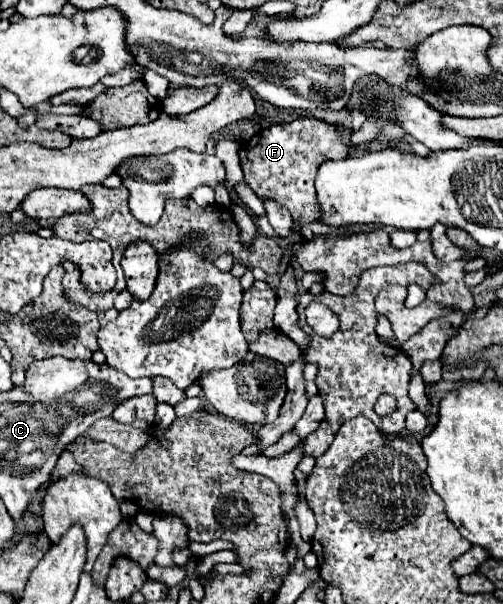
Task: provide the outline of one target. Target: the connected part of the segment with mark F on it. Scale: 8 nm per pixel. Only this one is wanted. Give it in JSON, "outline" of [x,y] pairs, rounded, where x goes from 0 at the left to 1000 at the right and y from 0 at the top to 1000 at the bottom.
{"outline":[[[608,184],[584,200],[545,204],[521,214],[513,224],[477,240],[477,273],[485,283],[485,300],[521,323],[553,329],[584,363],[584,369],[632,369],[640,366],[640,346],[628,333],[624,293],[632,276],[648,263],[684,263],[692,240],[680,233],[680,224],[668,207],[652,204],[640,184]]]}

